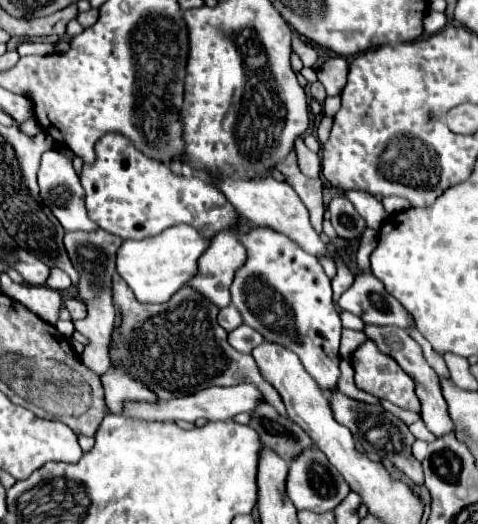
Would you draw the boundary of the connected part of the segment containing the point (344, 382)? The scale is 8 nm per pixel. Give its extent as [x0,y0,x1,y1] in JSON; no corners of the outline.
[338,359,378,404]

